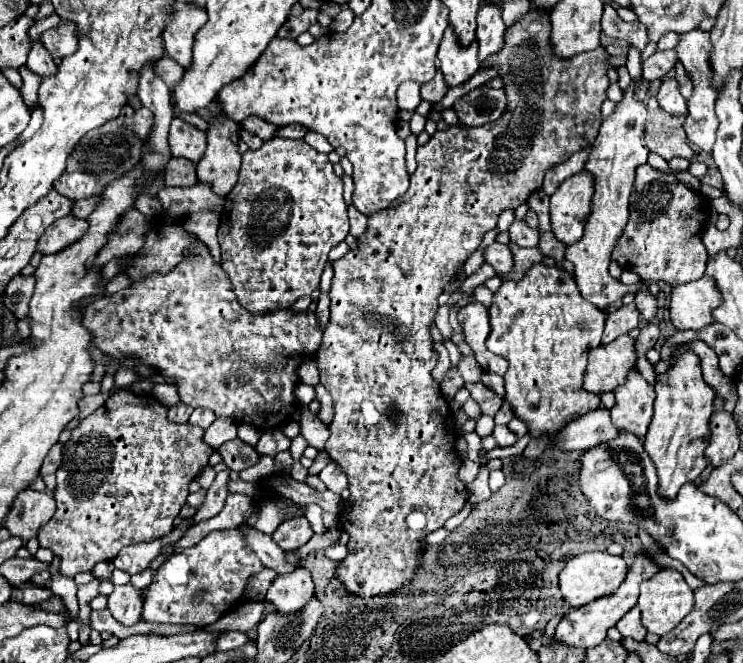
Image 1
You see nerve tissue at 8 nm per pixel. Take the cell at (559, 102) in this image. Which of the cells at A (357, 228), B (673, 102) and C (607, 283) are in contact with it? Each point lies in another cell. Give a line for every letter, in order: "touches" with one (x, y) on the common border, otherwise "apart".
A: touches (366, 228)
B: apart
C: touches (597, 132)

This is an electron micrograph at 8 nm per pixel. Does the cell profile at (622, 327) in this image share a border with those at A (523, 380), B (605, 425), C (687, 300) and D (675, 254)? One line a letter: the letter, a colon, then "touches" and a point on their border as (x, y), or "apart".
A: touches (604, 328)
B: apart
C: apart
D: apart

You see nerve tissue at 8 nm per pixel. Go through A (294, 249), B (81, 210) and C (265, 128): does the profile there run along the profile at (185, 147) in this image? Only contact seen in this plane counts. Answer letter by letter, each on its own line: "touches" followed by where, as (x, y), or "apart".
A: apart
B: apart
C: apart

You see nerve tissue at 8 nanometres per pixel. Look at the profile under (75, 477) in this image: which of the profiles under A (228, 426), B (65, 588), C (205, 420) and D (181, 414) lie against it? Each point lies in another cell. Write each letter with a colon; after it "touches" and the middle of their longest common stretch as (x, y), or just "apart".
A: touches (205, 441)
B: touches (61, 572)
C: touches (196, 425)
D: touches (171, 420)

